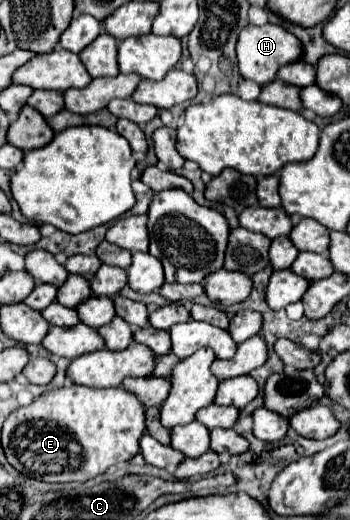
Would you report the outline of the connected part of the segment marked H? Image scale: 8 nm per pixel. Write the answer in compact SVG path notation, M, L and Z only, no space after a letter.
M265 24L265 26L245 26L239 34L237 40L237 64L239 64L239 72L243 78L253 80L257 84L267 84L277 76L277 70L283 64L295 62L301 58L301 42L287 32L283 26L273 26L273 24Z

